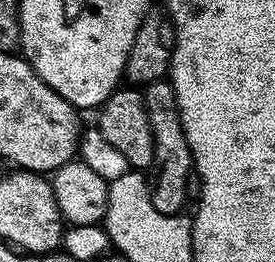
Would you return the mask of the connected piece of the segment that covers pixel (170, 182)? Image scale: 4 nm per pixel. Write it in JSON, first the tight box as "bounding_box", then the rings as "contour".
{"bounding_box":[143,81,195,215],"contour":[[[158,81],[144,84],[143,94],[147,117],[151,121],[155,153],[153,166],[148,168],[149,196],[151,205],[159,209],[159,213],[179,215],[186,210],[185,203],[189,199],[187,193],[187,175],[195,170],[191,145],[187,145],[185,130],[181,128],[181,114],[177,108],[177,94],[172,82]]]}

